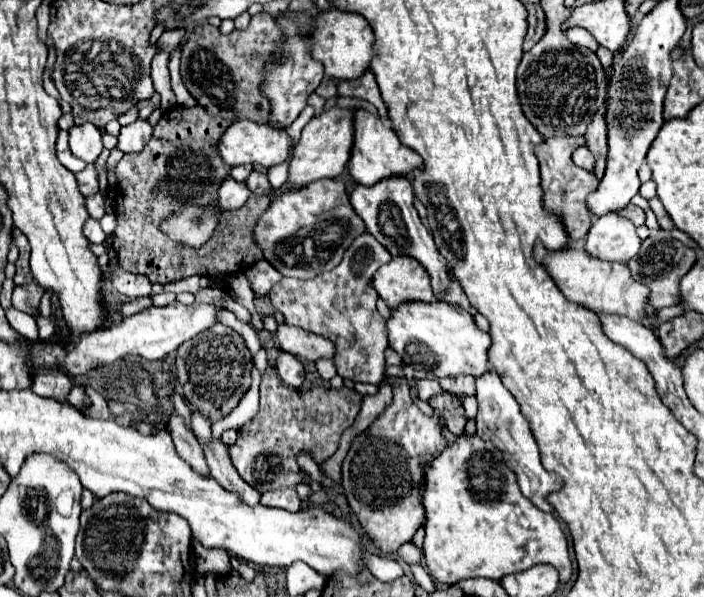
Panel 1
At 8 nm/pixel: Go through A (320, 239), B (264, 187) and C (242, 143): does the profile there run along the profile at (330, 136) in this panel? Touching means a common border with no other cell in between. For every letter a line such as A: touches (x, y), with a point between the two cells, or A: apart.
A: touches (317, 180)
B: apart
C: touches (291, 151)

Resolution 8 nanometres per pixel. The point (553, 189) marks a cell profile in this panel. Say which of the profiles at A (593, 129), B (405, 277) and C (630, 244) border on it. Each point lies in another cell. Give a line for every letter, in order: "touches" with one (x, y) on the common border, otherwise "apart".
A: touches (594, 176)
B: apart
C: touches (588, 230)

